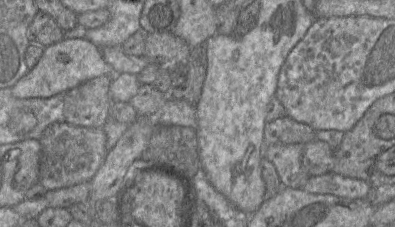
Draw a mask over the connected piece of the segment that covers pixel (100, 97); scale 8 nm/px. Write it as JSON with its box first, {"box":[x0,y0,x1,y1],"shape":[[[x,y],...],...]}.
{"box":[65,75,112,128],"shape":[[[101,75],[65,92],[65,122],[74,126],[103,128],[110,116],[111,81],[112,75]]]}

